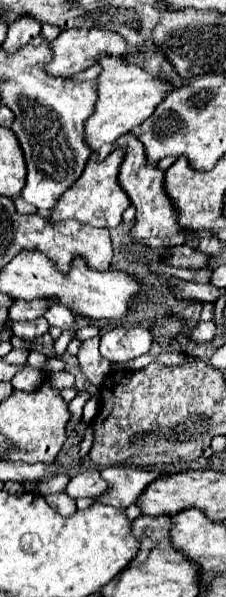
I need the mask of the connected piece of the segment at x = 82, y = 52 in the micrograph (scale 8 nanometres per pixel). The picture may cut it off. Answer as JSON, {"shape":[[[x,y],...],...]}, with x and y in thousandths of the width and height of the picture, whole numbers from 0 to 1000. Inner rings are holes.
{"shape":[[[301,49],[274,52],[239,69],[221,69],[221,82],[230,82],[230,99],[212,102],[212,109],[195,109],[195,119],[221,129],[319,129],[407,109],[425,109],[434,95],[460,89],[496,89],[496,95],[531,95],[558,89],[558,69],[496,52],[460,52],[460,49]]]}

